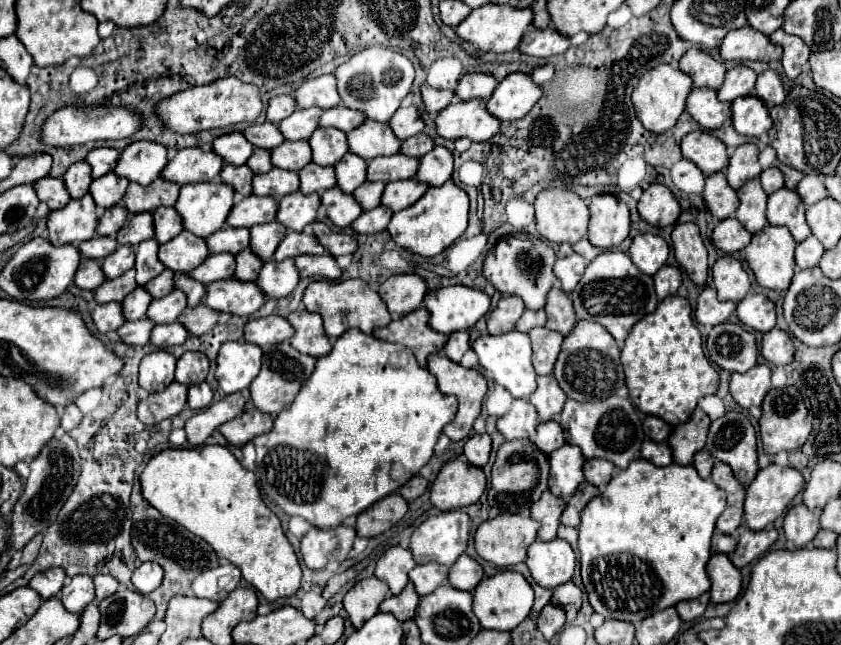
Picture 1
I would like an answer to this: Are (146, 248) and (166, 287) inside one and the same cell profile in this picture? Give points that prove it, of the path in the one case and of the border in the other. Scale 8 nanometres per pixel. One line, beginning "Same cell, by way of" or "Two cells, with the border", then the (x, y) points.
Two cells, with the border (143, 286), (148, 284), (148, 282), (151, 281), (151, 279), (157, 277), (157, 275), (160, 275), (166, 268)

